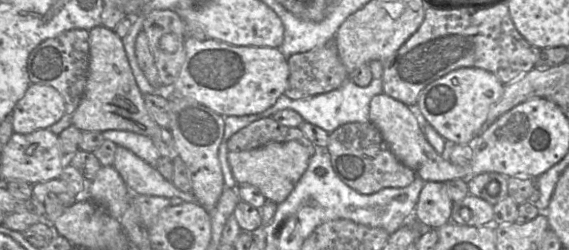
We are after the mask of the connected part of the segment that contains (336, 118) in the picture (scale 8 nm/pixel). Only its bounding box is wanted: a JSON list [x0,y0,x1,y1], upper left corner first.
[218,78,383,189]

